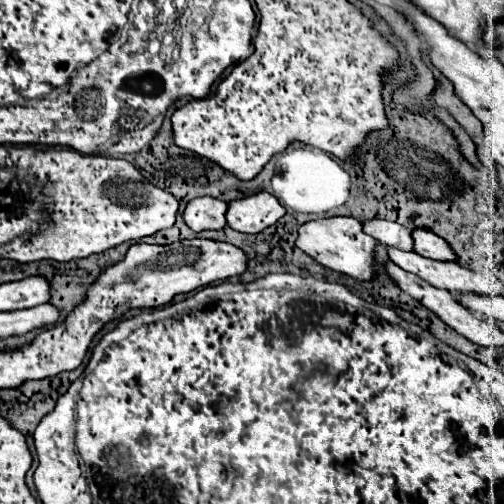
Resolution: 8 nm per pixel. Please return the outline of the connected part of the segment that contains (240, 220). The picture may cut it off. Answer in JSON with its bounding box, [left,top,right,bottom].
[226,192,284,234]

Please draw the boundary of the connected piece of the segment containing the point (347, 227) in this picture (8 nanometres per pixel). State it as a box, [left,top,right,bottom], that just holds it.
[296,216,376,280]

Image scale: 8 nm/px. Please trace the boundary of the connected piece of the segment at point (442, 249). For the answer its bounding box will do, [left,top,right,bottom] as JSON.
[412,228,456,260]

